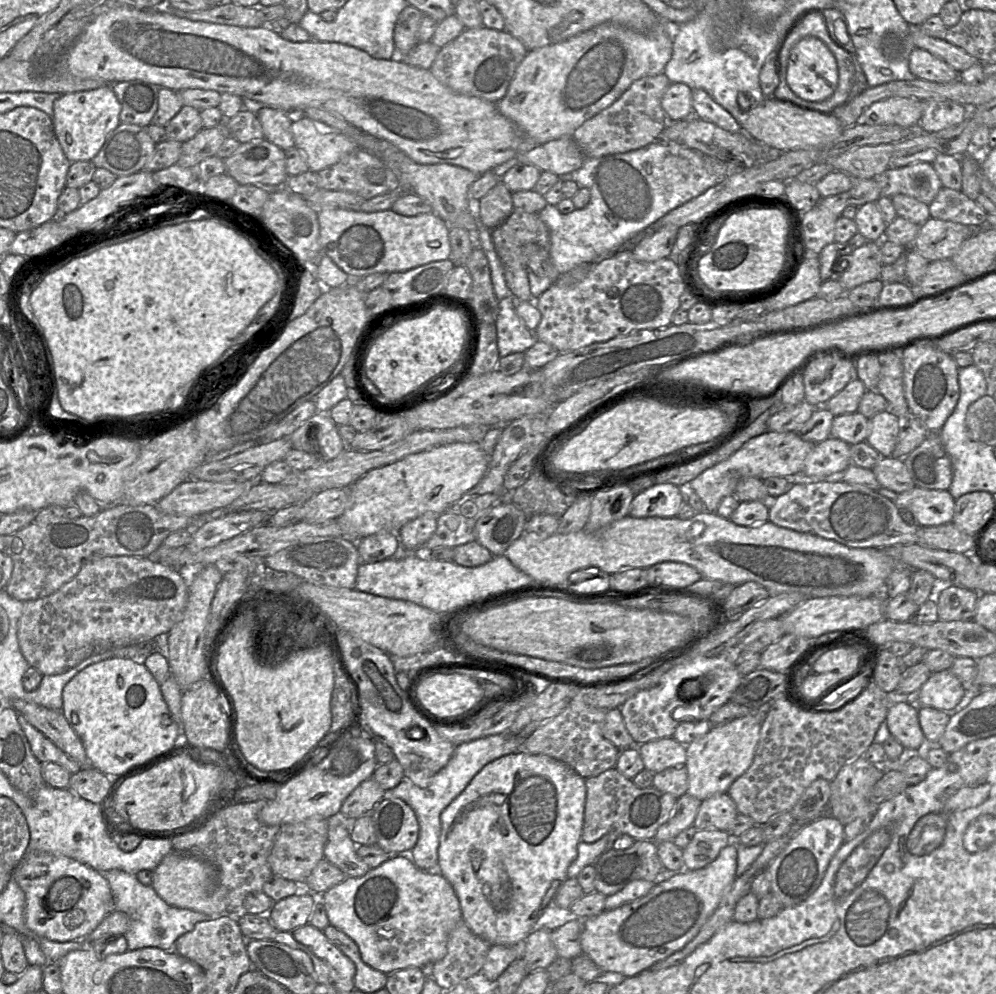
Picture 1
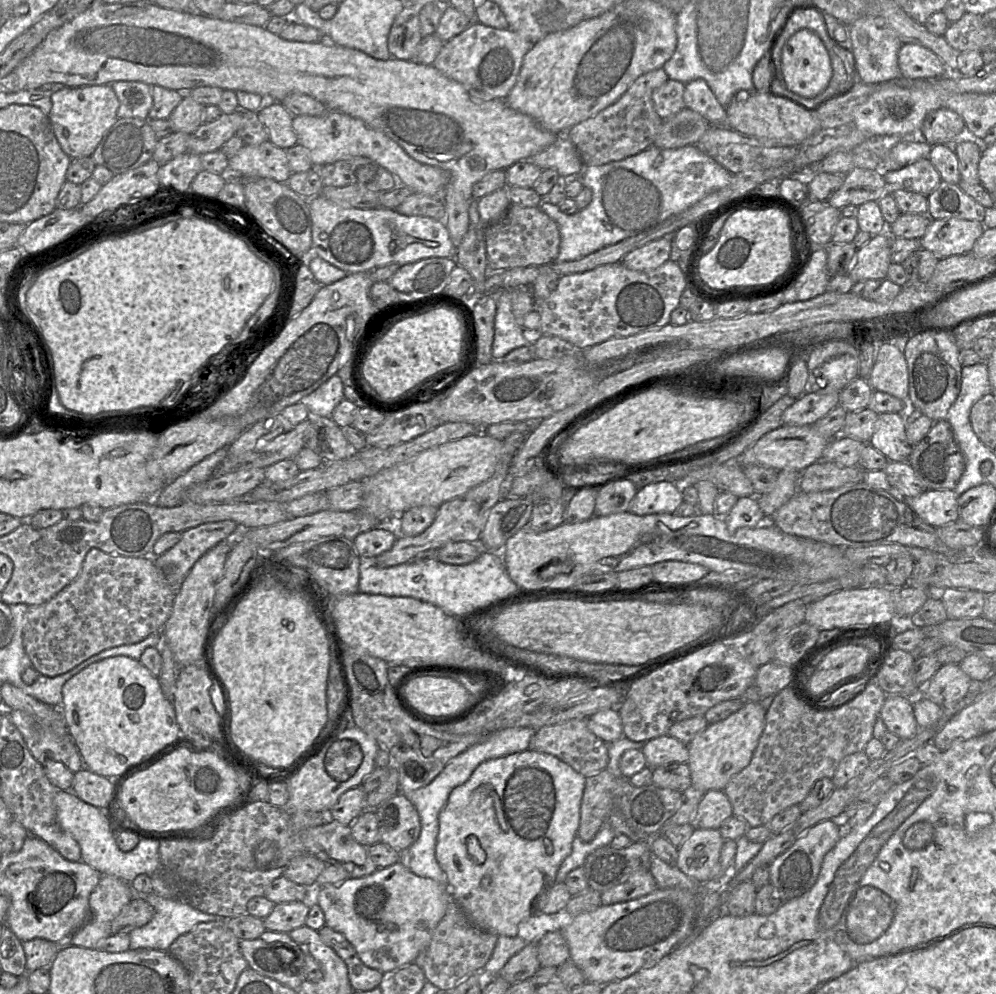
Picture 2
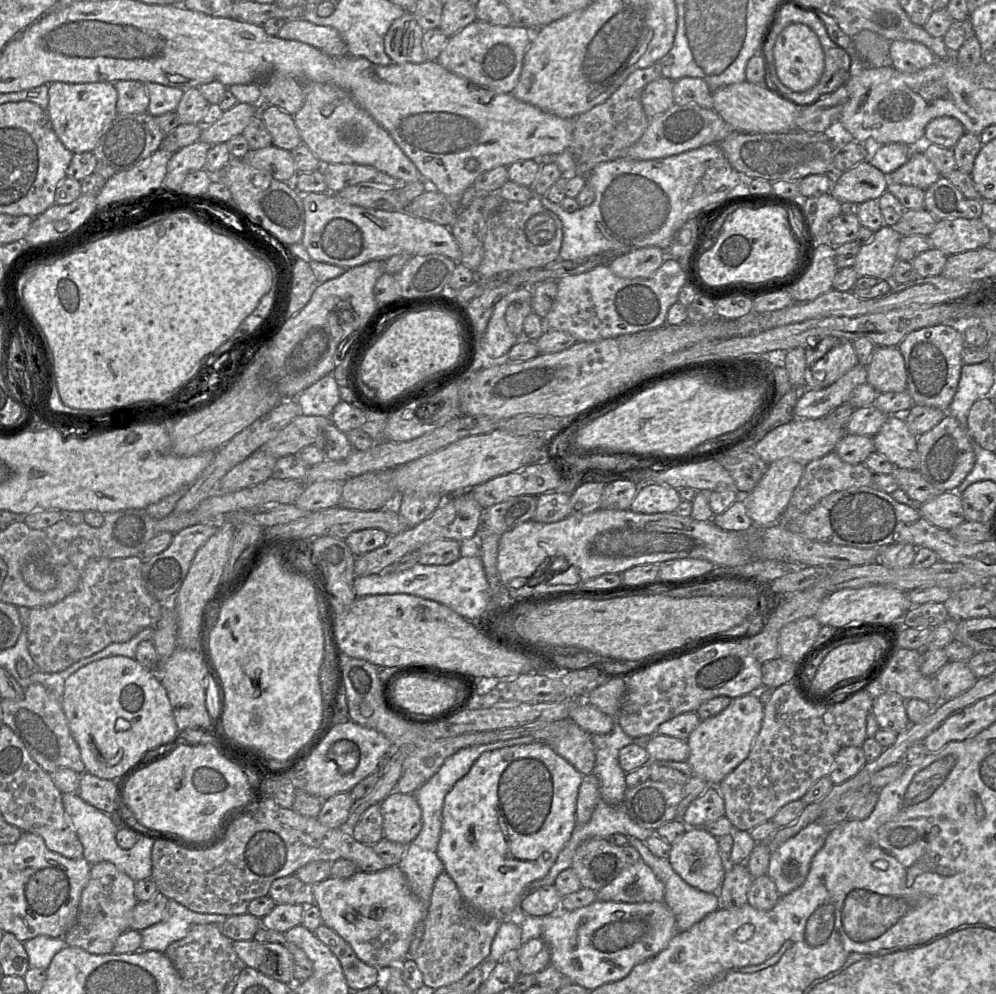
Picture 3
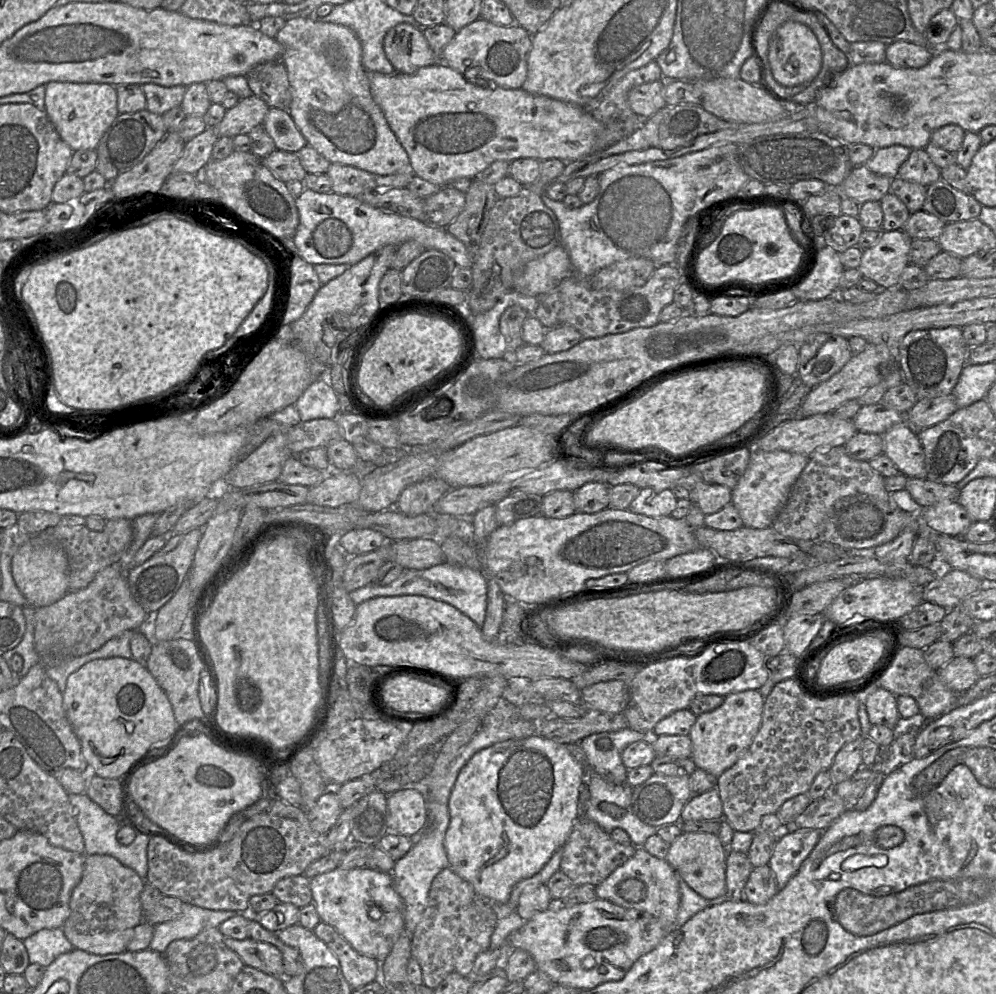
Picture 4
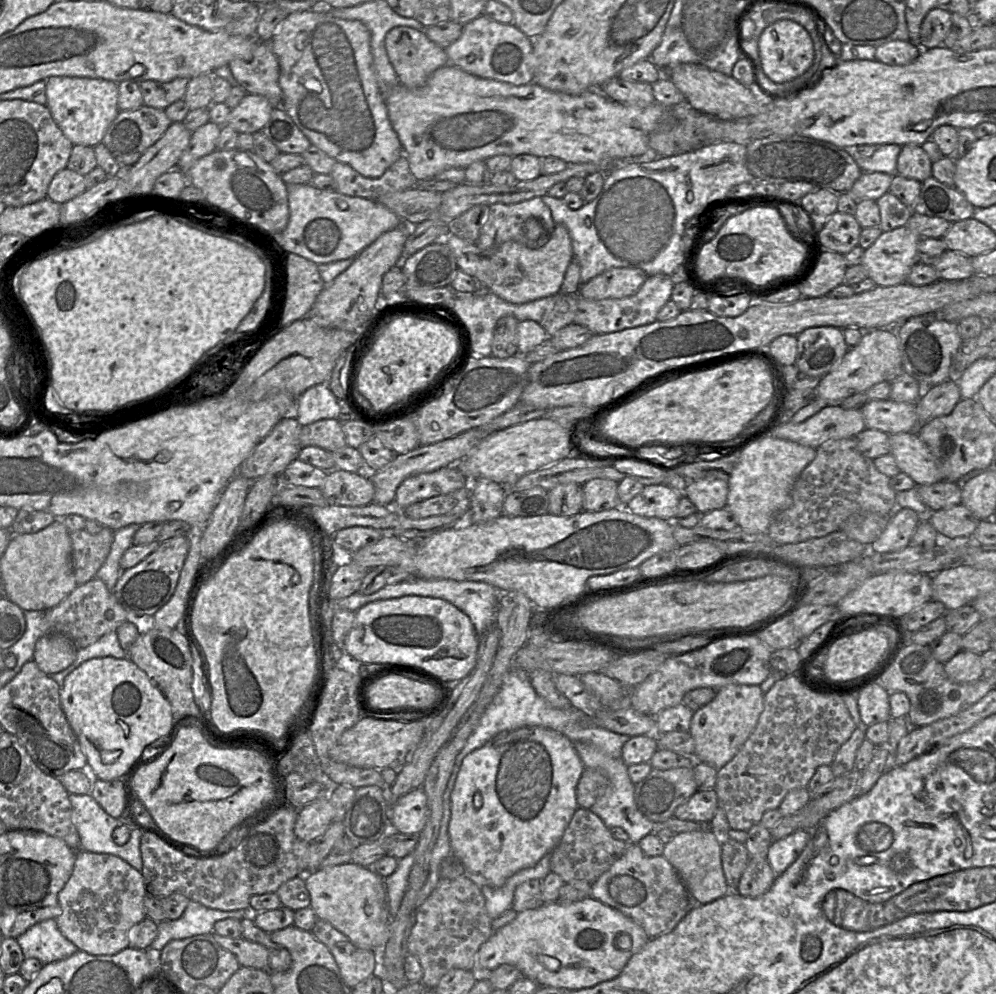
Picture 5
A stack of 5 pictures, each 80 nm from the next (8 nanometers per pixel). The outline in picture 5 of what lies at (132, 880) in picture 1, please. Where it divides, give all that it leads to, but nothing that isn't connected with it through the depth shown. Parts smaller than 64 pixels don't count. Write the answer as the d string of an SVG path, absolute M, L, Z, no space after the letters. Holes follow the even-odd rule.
M190 900L180 918L158 923L158 935L150 945L150 948L161 952L164 946L172 940L212 933L214 924L217 921L227 918L235 918L240 921L242 919L254 921L258 913L250 905L245 909L220 911Z

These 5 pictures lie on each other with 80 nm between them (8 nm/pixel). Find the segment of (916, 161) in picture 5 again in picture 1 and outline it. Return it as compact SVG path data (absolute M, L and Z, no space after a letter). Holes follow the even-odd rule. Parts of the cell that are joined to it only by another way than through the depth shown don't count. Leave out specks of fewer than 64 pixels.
M916 162L900 168L888 168L874 178L880 188L880 196L893 197L896 194L904 194L929 205L943 187L932 164Z

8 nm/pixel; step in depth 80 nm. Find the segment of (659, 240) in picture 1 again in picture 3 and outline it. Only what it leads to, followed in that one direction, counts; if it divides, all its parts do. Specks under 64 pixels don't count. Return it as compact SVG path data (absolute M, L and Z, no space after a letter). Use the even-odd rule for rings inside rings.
M644 247L614 257L608 267L620 278L645 279L652 276L666 259L666 251Z

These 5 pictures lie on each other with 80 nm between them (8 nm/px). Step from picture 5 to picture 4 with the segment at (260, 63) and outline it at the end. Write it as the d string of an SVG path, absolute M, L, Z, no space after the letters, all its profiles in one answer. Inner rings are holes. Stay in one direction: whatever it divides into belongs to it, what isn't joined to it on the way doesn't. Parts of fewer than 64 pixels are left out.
M281 60L259 64L246 74L253 94L269 106L288 111L292 95L286 68Z

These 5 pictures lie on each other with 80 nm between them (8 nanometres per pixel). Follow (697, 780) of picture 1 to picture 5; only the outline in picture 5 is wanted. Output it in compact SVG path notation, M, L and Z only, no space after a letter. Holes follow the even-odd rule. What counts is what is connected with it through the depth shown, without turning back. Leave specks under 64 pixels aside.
M726 685L717 690L716 697L695 711L690 734L695 742L694 759L713 766L717 772L739 752L756 728L764 708L764 694L759 685Z

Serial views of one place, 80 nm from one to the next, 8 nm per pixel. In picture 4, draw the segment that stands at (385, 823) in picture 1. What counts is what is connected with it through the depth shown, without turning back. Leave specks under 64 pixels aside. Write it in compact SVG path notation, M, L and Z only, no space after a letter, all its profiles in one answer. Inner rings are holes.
M407 786L387 798L390 832L417 838L426 828L427 807L424 790Z

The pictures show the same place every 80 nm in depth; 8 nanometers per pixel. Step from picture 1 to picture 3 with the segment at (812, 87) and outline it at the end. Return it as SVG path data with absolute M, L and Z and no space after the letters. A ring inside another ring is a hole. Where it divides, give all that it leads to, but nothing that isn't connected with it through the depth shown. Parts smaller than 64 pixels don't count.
M792 24L785 27L773 47L776 78L792 92L805 92L815 86L824 71L825 59L818 36L808 26Z

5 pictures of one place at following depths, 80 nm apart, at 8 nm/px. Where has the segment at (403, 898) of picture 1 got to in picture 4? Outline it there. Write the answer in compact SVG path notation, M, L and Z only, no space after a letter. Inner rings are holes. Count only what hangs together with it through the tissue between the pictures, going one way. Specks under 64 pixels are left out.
M340 867L310 879L313 904L321 921L332 926L358 953L382 962L405 928L404 903L394 888L391 873L368 867L345 870Z

